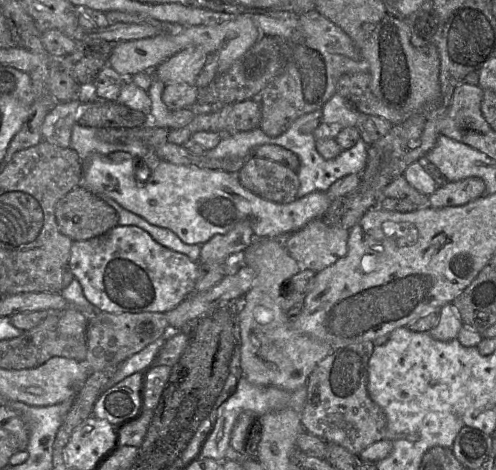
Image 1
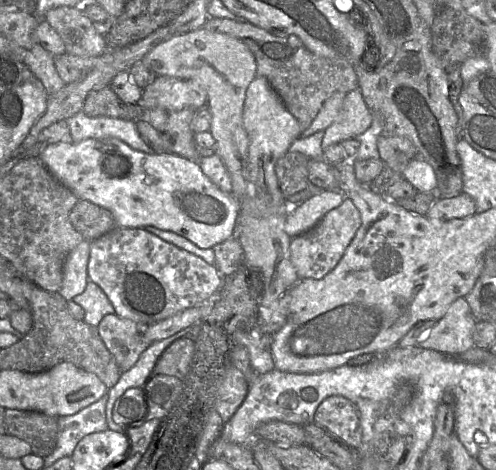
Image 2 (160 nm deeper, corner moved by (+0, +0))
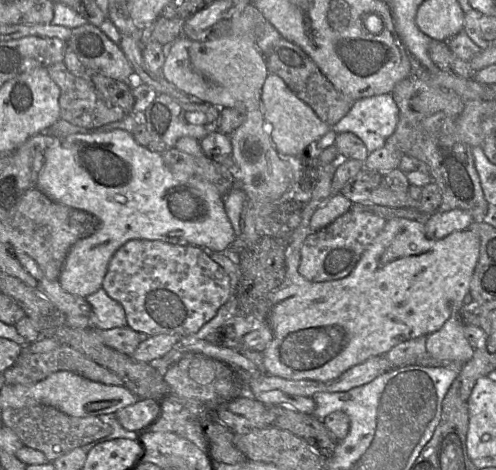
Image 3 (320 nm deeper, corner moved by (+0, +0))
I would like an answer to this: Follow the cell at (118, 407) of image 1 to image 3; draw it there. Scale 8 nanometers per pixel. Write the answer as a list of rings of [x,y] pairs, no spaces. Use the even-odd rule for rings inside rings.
[[[139,399],[136,403],[116,412],[116,417],[122,427],[137,434],[147,432],[149,424],[160,415],[160,403],[152,399]]]

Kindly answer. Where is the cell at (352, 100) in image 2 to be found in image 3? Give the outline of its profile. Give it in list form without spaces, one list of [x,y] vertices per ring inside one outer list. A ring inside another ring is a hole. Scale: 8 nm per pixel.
[[[329,164],[328,167],[324,167],[322,174],[318,178],[312,190],[310,199],[302,210],[301,222],[294,230],[291,239],[285,249],[285,280],[276,291],[270,294],[270,297],[268,299],[267,312],[263,318],[263,324],[265,324],[271,330],[272,339],[266,349],[262,352],[262,354],[265,372],[266,374],[271,376],[280,377],[287,380],[327,381],[335,379],[342,375],[345,371],[365,362],[371,357],[386,355],[388,351],[390,351],[394,346],[398,345],[401,342],[424,335],[428,336],[429,334],[438,331],[443,327],[456,307],[462,307],[468,300],[468,298],[471,300],[470,285],[472,282],[472,274],[474,272],[480,252],[479,236],[473,231],[467,229],[453,232],[442,239],[433,240],[427,237],[425,223],[405,218],[392,218],[386,221],[383,230],[365,250],[360,260],[348,276],[339,280],[325,282],[312,282],[301,276],[298,272],[300,263],[300,249],[305,238],[309,234],[314,232],[310,228],[310,219],[312,214],[333,194],[332,176],[335,167],[336,164]]]

